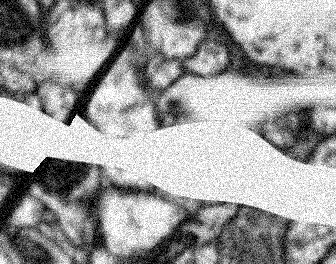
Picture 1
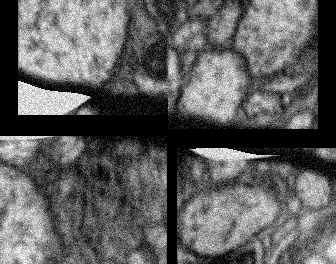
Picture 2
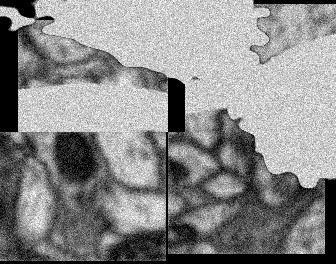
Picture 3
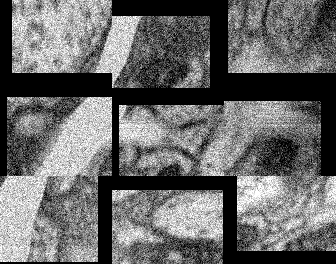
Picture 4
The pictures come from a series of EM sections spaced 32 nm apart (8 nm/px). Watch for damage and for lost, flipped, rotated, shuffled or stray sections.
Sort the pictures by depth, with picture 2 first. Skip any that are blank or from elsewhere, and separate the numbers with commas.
2, 4, 3, 1

